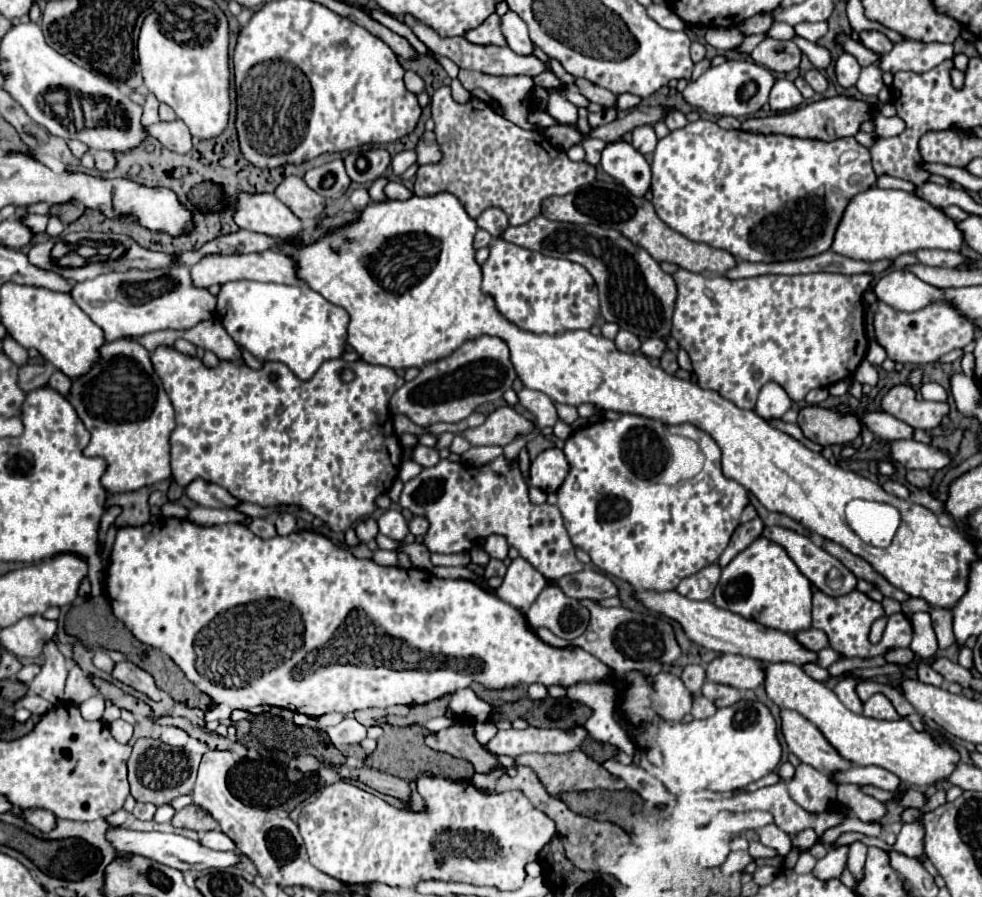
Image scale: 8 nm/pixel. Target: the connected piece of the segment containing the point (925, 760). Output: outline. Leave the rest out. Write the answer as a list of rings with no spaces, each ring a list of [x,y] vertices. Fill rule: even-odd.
[[[792,662],[764,664],[764,690],[768,698],[780,708],[796,710],[804,718],[808,718],[836,748],[836,752],[854,766],[872,764],[890,770],[906,784],[934,786],[946,782],[960,764],[958,750],[944,738],[932,736],[928,730],[918,732],[908,720],[886,722],[854,714],[838,700],[838,696],[830,688],[826,688],[822,682],[812,680],[800,666]]]

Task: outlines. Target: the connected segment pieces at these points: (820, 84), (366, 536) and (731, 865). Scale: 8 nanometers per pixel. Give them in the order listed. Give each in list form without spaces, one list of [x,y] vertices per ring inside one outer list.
[[[810,70],[810,72],[804,74],[804,78],[806,78],[806,82],[808,82],[816,92],[826,92],[826,90],[828,90],[828,80],[826,80],[826,76],[822,76],[822,72]]]
[[[372,516],[358,522],[356,536],[360,538],[360,542],[370,542],[370,540],[376,538],[376,534],[378,534],[378,522]]]
[[[734,852],[730,854],[728,862],[722,866],[726,874],[732,874],[732,872],[742,872],[744,866],[750,862],[750,854],[748,852]]]

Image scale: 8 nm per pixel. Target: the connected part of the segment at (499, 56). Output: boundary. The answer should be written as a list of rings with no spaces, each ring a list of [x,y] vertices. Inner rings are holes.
[[[404,14],[404,24],[410,26],[410,30],[434,52],[440,56],[450,58],[458,68],[466,68],[466,70],[478,70],[484,74],[492,74],[492,76],[512,76],[512,74],[526,74],[526,76],[538,76],[540,72],[546,72],[546,64],[536,58],[534,54],[528,56],[520,56],[516,52],[512,52],[508,46],[482,46],[482,44],[472,44],[468,40],[464,40],[464,36],[450,36],[450,38],[442,38],[436,30],[432,30],[430,26],[418,22],[412,14]]]

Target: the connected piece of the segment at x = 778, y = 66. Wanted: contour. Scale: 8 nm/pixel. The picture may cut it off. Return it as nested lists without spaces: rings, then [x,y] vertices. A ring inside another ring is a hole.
[[[766,38],[752,50],[752,60],[774,72],[790,72],[800,64],[800,48],[792,40]]]

